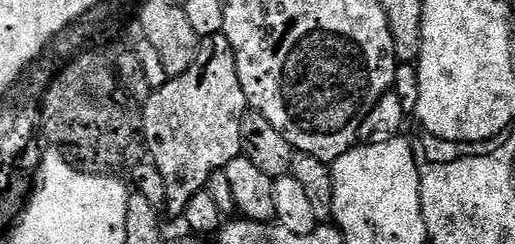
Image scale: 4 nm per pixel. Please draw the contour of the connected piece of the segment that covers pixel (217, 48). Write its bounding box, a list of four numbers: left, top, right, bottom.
[143,35,246,218]

